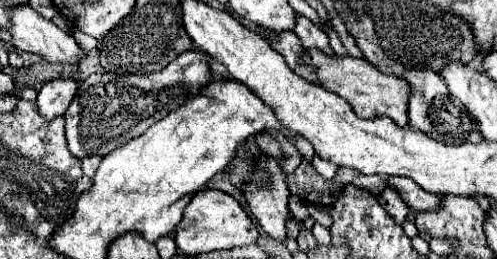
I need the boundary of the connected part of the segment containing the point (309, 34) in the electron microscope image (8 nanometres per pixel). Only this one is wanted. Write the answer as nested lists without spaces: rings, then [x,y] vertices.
[[[297,16],[297,26],[293,32],[299,36],[303,48],[319,48],[327,56],[335,56],[335,52],[329,46],[327,34],[321,28],[317,28],[311,20],[307,20],[305,16]]]

